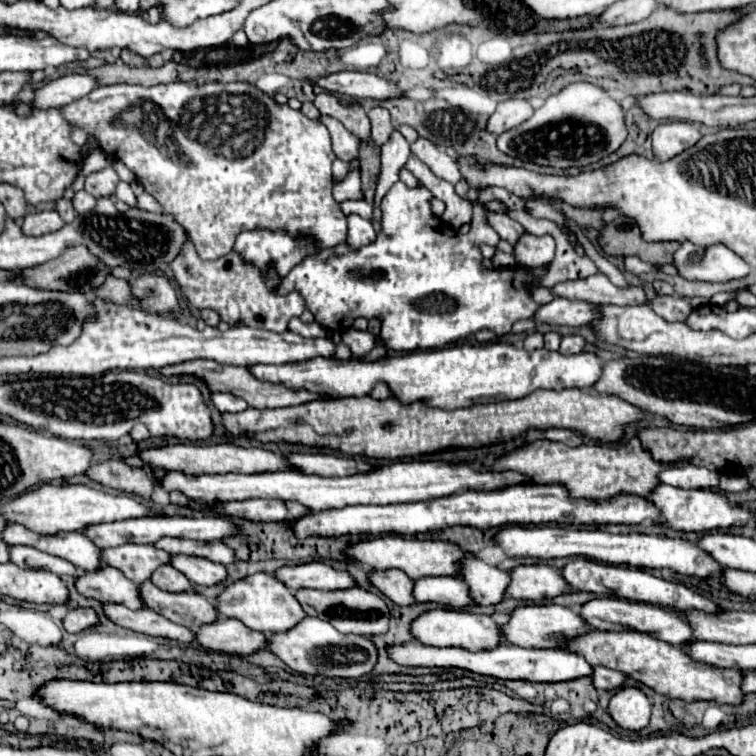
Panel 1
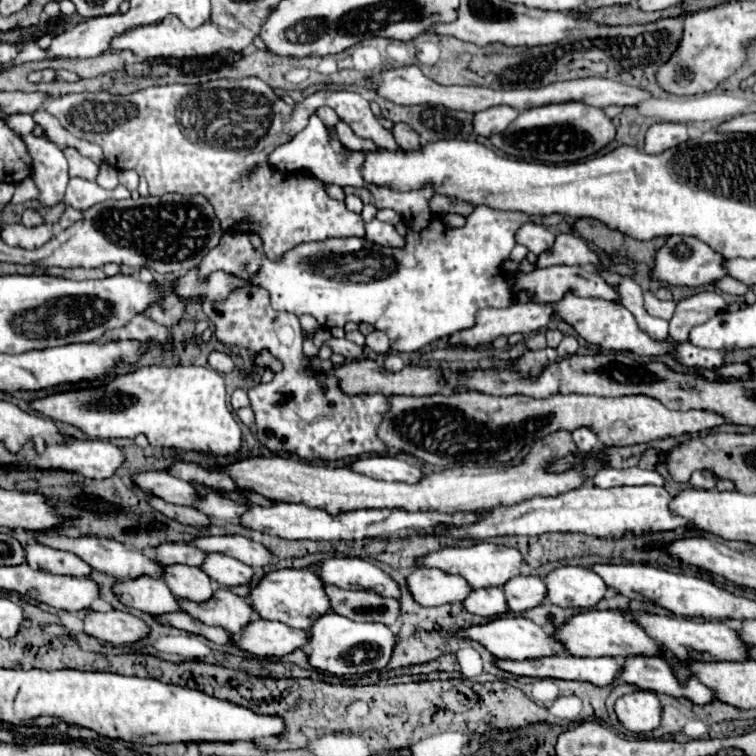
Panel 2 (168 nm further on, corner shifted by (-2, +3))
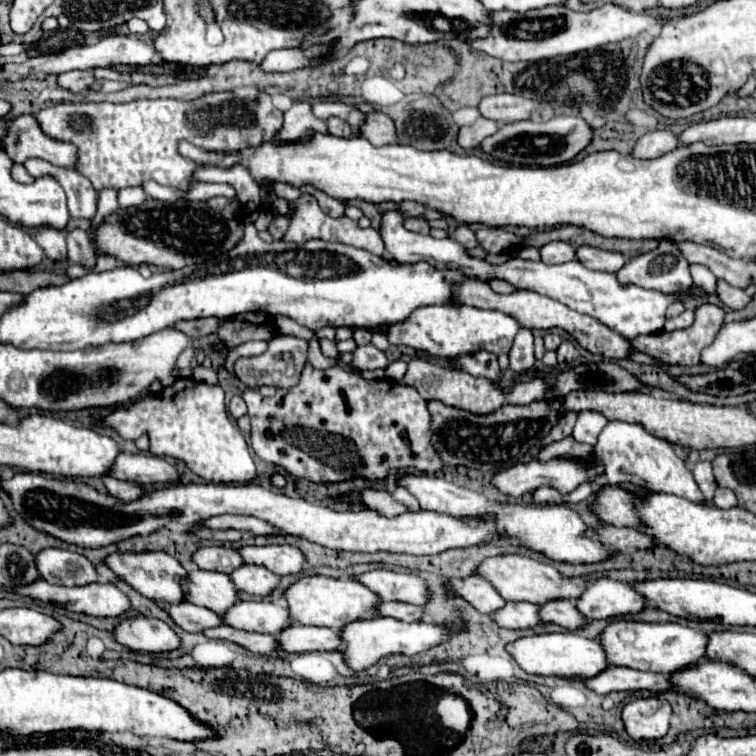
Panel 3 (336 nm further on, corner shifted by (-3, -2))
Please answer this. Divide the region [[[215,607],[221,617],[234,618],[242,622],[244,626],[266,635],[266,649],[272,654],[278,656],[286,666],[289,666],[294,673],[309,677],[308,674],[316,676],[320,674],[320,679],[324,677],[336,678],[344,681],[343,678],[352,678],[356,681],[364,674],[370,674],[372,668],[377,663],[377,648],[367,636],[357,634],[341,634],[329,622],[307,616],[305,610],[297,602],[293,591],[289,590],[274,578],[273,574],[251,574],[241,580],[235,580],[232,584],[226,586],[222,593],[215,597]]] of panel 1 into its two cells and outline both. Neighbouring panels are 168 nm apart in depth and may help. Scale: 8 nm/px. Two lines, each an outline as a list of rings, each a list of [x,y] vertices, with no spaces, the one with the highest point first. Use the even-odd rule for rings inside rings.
[[[251,574],[235,580],[215,597],[215,607],[221,617],[234,618],[244,626],[262,634],[282,633],[297,626],[305,618],[305,610],[297,602],[293,591],[274,578],[273,574]]]
[[[307,615],[290,630],[266,635],[266,649],[298,675],[309,677],[308,674],[320,674],[320,679],[331,677],[341,681],[344,681],[343,678],[356,681],[360,676],[370,674],[378,658],[377,648],[369,637],[341,634],[329,622]]]

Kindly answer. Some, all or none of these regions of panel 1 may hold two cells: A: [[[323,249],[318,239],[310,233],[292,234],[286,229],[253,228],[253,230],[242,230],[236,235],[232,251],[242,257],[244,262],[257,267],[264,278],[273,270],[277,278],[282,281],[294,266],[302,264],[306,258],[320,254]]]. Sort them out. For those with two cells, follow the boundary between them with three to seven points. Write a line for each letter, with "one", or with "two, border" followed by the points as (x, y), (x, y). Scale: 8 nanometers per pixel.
A: one

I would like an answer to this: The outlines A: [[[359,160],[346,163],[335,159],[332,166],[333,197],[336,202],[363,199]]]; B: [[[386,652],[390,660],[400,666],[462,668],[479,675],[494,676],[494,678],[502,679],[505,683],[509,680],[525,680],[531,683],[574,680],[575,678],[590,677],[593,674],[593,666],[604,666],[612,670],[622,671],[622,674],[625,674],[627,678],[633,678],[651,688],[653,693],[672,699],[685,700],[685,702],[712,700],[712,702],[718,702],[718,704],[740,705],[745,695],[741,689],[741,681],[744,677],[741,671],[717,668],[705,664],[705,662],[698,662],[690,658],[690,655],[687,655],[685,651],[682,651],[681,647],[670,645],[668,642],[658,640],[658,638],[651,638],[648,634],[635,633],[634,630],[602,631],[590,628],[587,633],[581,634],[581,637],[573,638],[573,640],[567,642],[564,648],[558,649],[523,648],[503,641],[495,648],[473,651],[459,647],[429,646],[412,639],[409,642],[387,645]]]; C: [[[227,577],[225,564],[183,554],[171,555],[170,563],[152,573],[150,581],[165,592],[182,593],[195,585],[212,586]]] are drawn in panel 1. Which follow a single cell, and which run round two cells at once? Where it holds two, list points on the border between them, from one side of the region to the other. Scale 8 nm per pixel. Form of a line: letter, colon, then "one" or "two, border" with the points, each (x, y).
A: two, border (348, 163), (346, 175), (333, 185)
B: two, border (563, 648), (577, 653), (592, 667)
C: two, border (168, 563), (178, 569), (194, 585)

